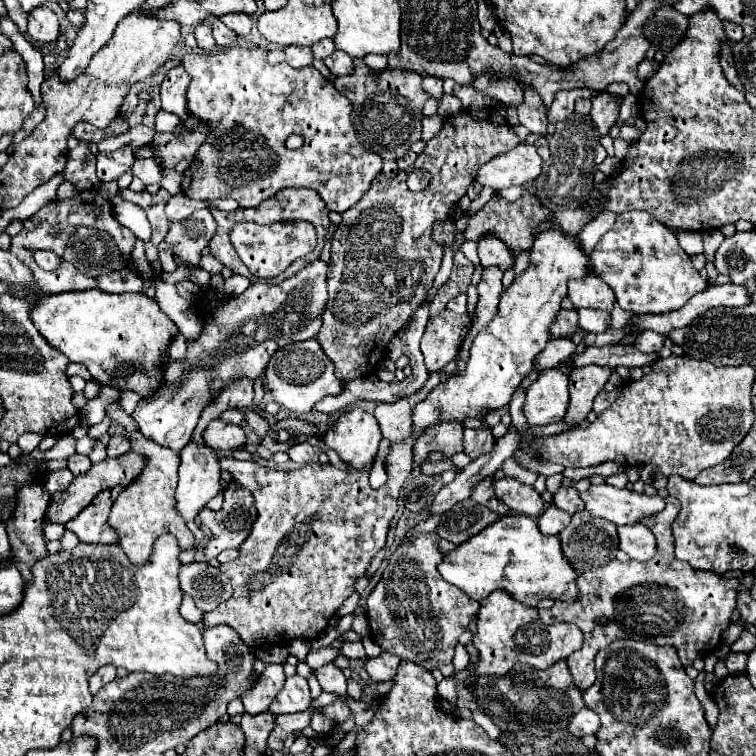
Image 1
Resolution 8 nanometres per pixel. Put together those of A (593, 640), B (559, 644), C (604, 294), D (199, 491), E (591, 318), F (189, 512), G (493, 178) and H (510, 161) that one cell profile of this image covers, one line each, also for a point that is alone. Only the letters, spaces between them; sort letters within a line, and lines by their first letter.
A
B
C
D F
E
G H

